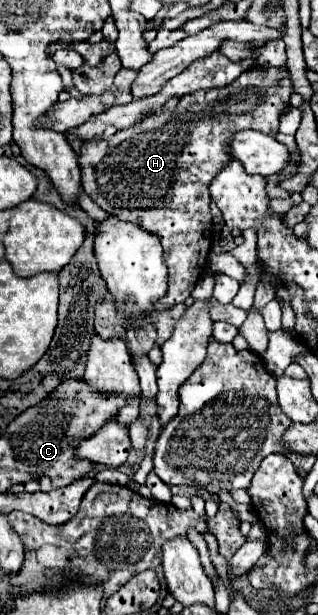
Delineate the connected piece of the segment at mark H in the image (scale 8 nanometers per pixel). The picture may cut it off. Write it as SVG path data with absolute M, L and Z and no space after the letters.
M252 67L228 87L184 95L174 109L160 107L160 111L152 111L152 115L146 115L140 123L136 123L136 127L120 129L108 139L90 139L80 145L78 163L82 169L82 189L86 195L94 199L108 215L136 223L160 237L164 247L164 261L168 267L168 291L164 299L156 303L158 313L184 303L204 273L212 245L212 239L208 239L212 237L208 185L216 177L216 171L224 169L232 161L232 135L242 129L254 129L274 137L278 133L278 117L288 107L292 91L292 79L286 67Z

